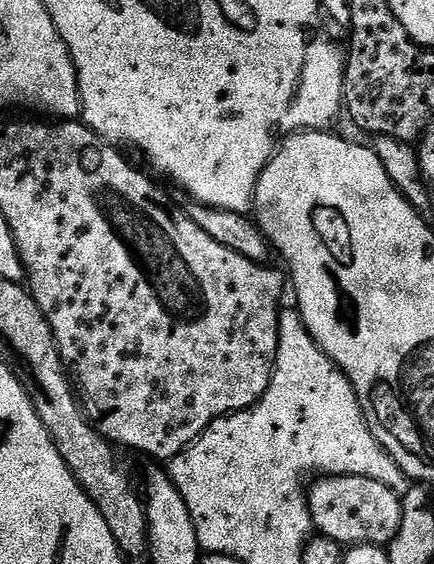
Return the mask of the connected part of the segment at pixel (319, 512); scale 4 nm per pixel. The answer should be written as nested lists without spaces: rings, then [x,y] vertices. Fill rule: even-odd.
[[[349,474],[323,477],[317,477],[307,491],[308,511],[312,513],[312,525],[323,537],[333,538],[345,548],[387,547],[388,543],[394,540],[402,524],[402,504],[401,495],[393,487],[378,484],[378,480]]]

